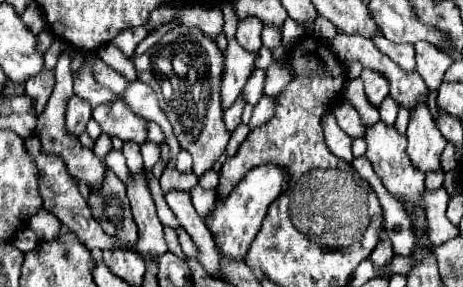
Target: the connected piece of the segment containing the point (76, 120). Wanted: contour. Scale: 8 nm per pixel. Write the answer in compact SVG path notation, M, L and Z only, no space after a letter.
M74 95L70 101L68 101L68 111L66 111L66 125L68 125L68 131L74 133L74 135L80 135L84 129L86 129L86 123L90 121L90 105L88 101L80 99L78 95Z

